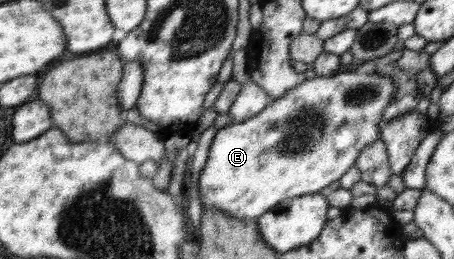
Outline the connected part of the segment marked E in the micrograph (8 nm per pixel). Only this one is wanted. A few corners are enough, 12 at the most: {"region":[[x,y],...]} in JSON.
{"region":[[392,77],[304,80],[218,129],[203,209],[258,219],[340,181]]}

